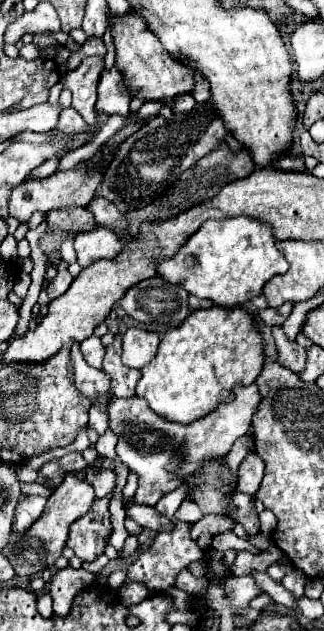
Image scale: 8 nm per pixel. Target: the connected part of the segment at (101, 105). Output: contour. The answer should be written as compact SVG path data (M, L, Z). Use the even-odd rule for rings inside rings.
M117 66L111 70L103 70L99 78L99 98L97 98L97 112L105 114L129 114L129 102L133 98L133 92L125 84L125 76Z

